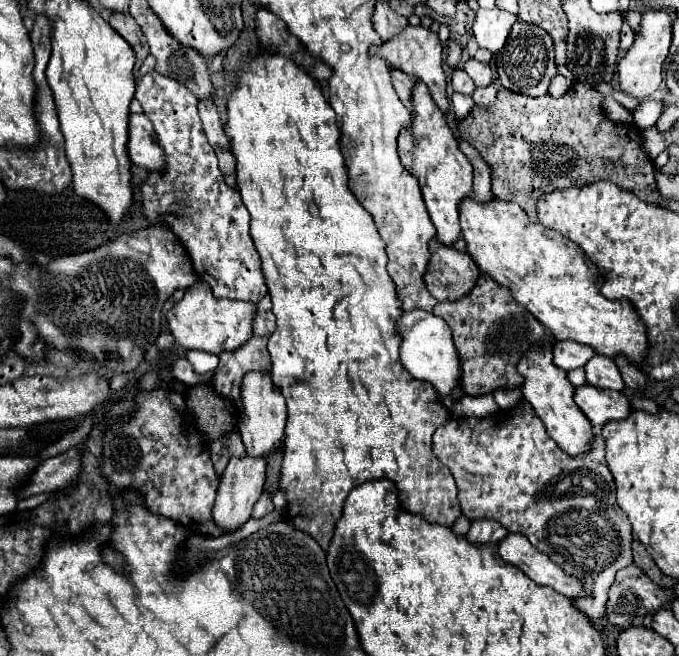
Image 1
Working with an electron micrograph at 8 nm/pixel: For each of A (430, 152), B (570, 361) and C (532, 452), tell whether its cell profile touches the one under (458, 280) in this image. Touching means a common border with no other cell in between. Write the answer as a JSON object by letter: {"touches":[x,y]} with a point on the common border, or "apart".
{"A":{"touches":[442,242]},"B":"apart","C":"apart"}

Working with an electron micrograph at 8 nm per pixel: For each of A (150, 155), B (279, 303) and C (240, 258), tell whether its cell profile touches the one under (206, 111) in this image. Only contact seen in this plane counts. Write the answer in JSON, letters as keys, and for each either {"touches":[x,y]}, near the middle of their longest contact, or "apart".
{"A":"apart","B":{"touches":[227,135]},"C":{"touches":[203,127]}}

